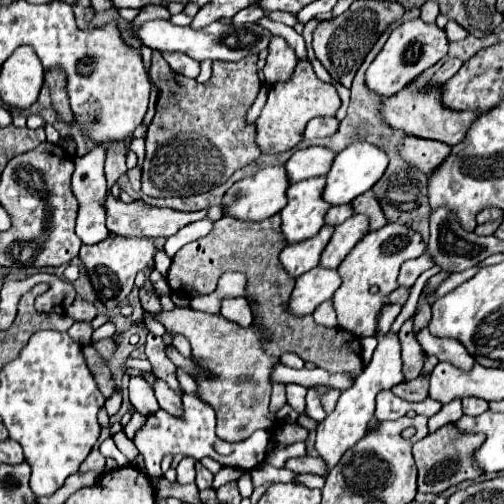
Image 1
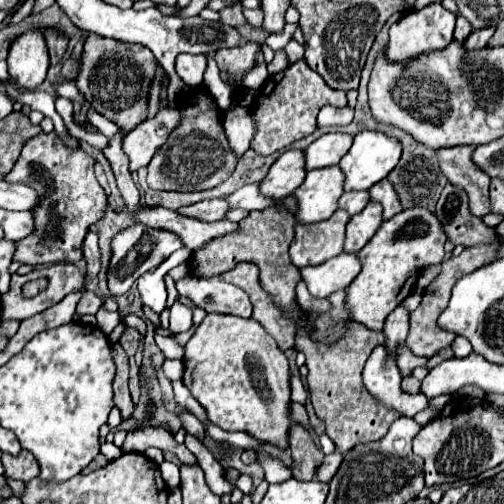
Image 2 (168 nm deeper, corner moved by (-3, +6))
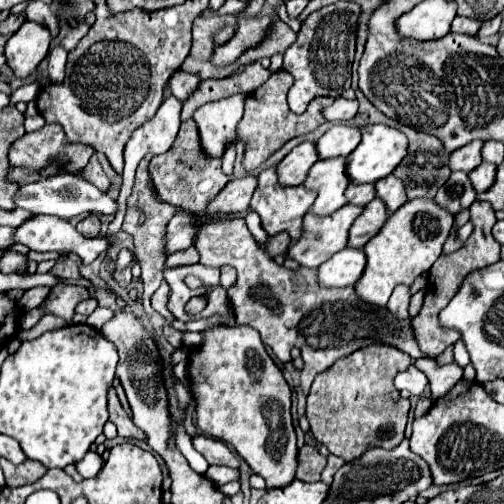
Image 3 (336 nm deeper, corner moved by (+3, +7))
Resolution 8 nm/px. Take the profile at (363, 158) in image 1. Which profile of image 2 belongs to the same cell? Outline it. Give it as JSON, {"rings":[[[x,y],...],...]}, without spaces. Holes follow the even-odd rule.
{"rings":[[[361,131],[339,167],[345,175],[345,191],[365,191],[389,175],[399,161],[399,141],[379,131]]]}

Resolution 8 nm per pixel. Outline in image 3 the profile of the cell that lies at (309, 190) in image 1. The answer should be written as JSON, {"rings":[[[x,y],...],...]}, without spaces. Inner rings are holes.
{"rings":[[[343,156],[317,160],[305,180],[305,188],[317,192],[317,200],[311,206],[311,212],[315,212],[317,216],[329,216],[341,206],[345,206],[347,186],[349,176],[347,176],[347,162]]]}

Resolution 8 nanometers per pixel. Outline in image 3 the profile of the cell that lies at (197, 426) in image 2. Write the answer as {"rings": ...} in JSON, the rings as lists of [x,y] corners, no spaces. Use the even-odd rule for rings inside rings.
{"rings":[[[195,436],[193,446],[195,446],[197,452],[201,452],[205,456],[205,460],[209,464],[221,464],[221,466],[229,466],[229,468],[239,468],[239,458],[221,440]]]}

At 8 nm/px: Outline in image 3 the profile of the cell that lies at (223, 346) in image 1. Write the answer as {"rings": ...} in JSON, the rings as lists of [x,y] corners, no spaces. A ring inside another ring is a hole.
{"rings":[[[217,326],[203,332],[205,342],[189,356],[189,378],[197,398],[197,428],[231,444],[249,468],[265,478],[267,490],[295,480],[297,444],[291,424],[291,390],[265,352],[253,328]]]}

